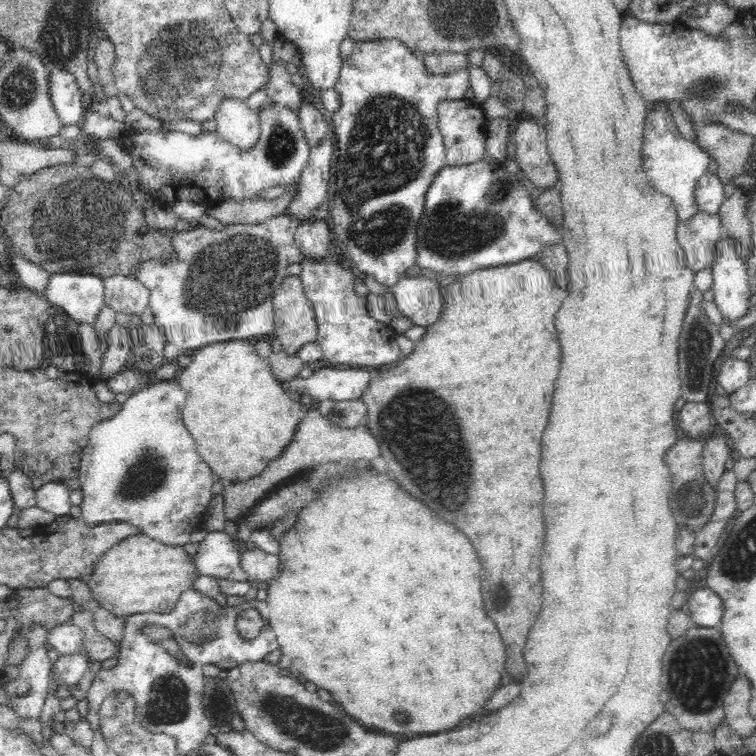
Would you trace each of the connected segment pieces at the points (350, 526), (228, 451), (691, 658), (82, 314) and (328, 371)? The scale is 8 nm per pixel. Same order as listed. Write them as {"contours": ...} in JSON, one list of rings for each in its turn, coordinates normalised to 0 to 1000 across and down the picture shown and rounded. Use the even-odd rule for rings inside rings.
{"contours":[[[[487,622],[476,632],[450,635],[442,643],[434,640],[434,648],[423,661],[417,661],[415,657],[402,672],[397,672],[394,688],[385,697],[381,706],[369,712],[366,724],[370,729],[372,751],[369,759],[354,772],[351,796],[356,808],[354,823],[365,837],[373,865],[385,872],[382,885],[389,898],[394,898],[398,892],[397,897],[402,897],[405,903],[411,902],[421,910],[435,914],[439,929],[484,964],[532,976],[545,971],[579,971],[603,963],[608,960],[608,955],[630,947],[640,937],[640,931],[651,923],[648,915],[661,907],[669,865],[661,839],[656,836],[656,825],[651,825],[651,820],[646,820],[646,812],[640,810],[632,733],[614,706],[590,693],[566,669],[548,661],[521,632],[513,632],[511,627],[497,622]]],[[[329,451],[286,452],[254,466],[253,479],[234,491],[231,504],[246,516],[246,524],[254,524],[245,526],[241,556],[259,582],[262,601],[280,620],[284,635],[292,634],[299,640],[321,639],[325,634],[343,628],[385,586],[392,565],[403,549],[399,533],[381,524],[372,505],[360,493],[354,475],[343,471],[340,460]]],[[[917,827],[902,841],[888,847],[878,868],[878,913],[873,915],[880,940],[894,950],[902,964],[943,970],[959,954],[956,930],[968,902],[978,893],[978,884],[948,829]]],[[[103,360],[67,362],[54,390],[86,410],[94,423],[124,433],[127,418],[139,405],[138,366]]],[[[462,484],[427,485],[407,500],[386,500],[381,505],[382,516],[397,522],[407,521],[417,529],[474,529],[487,513],[491,489],[487,487],[463,487]]]]}

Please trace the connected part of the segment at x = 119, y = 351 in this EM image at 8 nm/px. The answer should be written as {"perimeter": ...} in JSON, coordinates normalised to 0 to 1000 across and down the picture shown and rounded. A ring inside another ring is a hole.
{"perimeter":[[[151,429],[143,439],[142,462],[134,474],[134,499],[130,503],[143,503],[152,493],[161,491],[161,484],[169,483],[169,468],[175,462],[176,451],[169,434]]]}

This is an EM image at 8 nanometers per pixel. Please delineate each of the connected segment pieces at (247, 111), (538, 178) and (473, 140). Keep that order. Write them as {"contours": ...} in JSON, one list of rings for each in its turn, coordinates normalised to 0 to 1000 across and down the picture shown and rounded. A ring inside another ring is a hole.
{"contours":[[[[296,131],[284,148],[287,176],[299,188],[315,194],[317,200],[332,200],[345,176],[343,149],[333,147],[325,135],[315,131]]],[[[690,159],[680,173],[683,214],[709,246],[722,249],[738,241],[738,226],[724,197],[724,175],[709,160]]],[[[616,130],[608,132],[586,132],[578,143],[578,167],[587,184],[590,214],[593,220],[618,218],[643,209],[643,161],[636,139]]]]}

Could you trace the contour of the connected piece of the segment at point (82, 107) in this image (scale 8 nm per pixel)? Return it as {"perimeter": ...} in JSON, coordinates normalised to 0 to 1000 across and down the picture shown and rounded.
{"perimeter":[[[66,82],[61,87],[66,91],[66,131],[83,167],[107,163],[118,139],[107,123],[102,102]]]}

